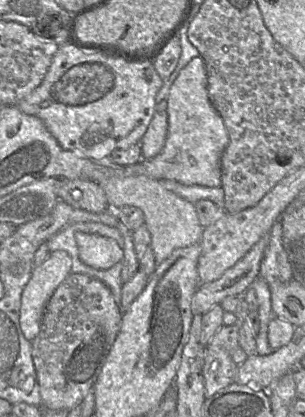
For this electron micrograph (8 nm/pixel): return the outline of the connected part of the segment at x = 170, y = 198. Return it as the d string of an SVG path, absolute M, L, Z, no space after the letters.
M116 175L99 185L105 192L109 208L120 210L126 206L133 206L143 212L144 224L151 234L156 267L175 249L199 243L203 228L194 204L165 189L158 180L145 175Z

